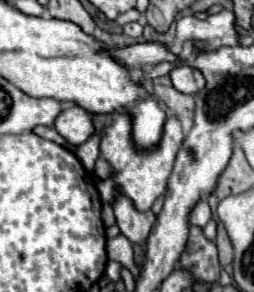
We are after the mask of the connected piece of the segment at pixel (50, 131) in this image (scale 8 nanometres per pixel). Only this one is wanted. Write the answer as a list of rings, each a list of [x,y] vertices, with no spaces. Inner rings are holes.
[[[37,126],[33,129],[33,132],[38,136],[53,141],[72,152],[76,152],[77,147],[70,145],[54,128],[48,126]]]

